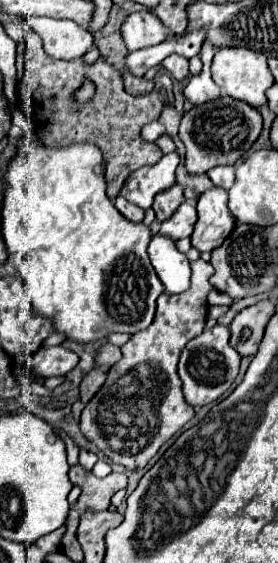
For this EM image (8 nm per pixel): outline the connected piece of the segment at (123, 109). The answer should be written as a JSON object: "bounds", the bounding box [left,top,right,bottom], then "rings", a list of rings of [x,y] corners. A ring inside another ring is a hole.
{"bounds":[18,32,164,198],"rings":[[[32,32],[26,34],[26,72],[18,86],[20,106],[24,110],[34,110],[34,124],[40,128],[40,142],[44,146],[62,146],[70,142],[90,142],[96,144],[106,160],[106,182],[108,198],[116,198],[136,168],[154,164],[162,158],[162,150],[154,142],[146,142],[140,136],[144,124],[158,120],[164,98],[158,90],[150,94],[132,96],[124,90],[120,72],[98,58],[92,64],[86,64],[82,58],[74,60],[54,60],[46,56],[42,40]],[[84,80],[90,80],[96,86],[94,96],[84,104],[76,106],[74,94]]]}

